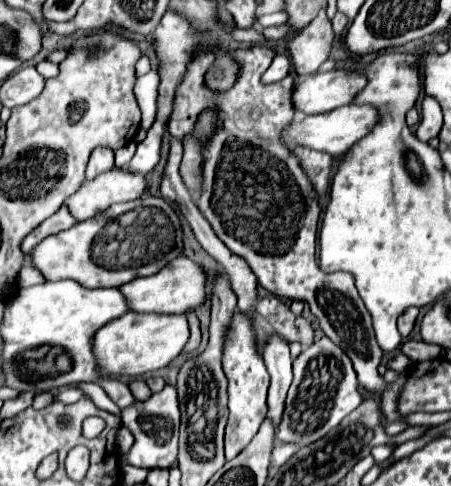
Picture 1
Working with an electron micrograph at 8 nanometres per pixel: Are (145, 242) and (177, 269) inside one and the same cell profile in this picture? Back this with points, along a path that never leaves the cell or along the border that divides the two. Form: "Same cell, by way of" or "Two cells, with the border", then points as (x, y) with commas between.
Two cells, with the border (118, 288), (139, 277), (156, 275), (166, 264), (182, 255)

